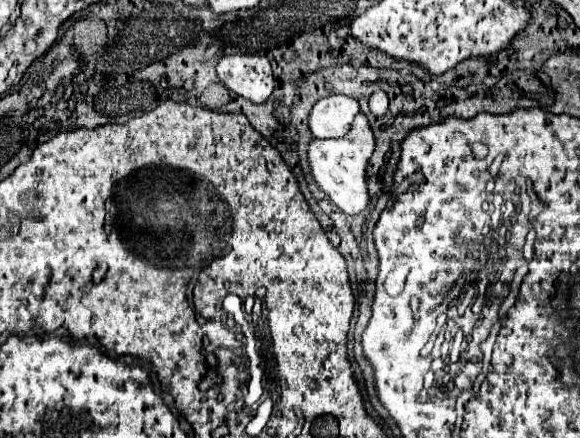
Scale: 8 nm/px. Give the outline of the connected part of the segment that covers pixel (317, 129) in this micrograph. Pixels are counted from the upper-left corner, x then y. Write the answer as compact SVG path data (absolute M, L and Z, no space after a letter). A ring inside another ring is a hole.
M326 96L310 112L310 130L314 138L342 138L358 112L358 100L352 96Z

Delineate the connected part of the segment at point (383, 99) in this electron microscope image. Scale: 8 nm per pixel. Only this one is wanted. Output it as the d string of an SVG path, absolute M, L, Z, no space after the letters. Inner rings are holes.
M374 92L370 96L370 110L374 116L382 116L388 110L388 96L384 92Z

